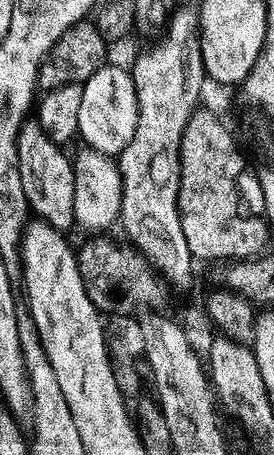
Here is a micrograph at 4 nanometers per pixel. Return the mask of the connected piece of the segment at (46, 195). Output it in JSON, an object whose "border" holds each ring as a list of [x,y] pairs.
{"border":[[[28,119],[17,134],[17,164],[20,165],[20,181],[29,210],[39,220],[57,231],[66,233],[75,226],[74,183],[75,173],[71,158],[66,157],[59,144],[51,141],[36,119]]]}

